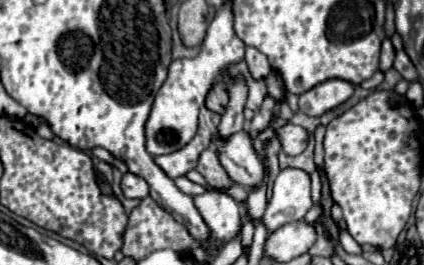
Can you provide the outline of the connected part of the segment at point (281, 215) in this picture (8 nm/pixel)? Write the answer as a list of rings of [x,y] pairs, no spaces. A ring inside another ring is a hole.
[[[285,168],[275,178],[273,194],[261,222],[267,232],[275,232],[287,222],[303,220],[311,206],[313,200],[309,174],[299,168]]]

